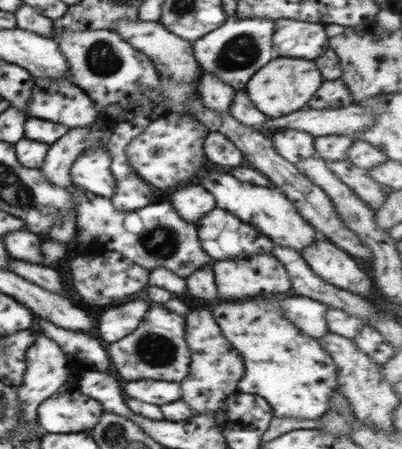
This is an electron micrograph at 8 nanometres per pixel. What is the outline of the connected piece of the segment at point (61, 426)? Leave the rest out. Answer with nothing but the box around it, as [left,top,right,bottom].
[37,381,101,433]

